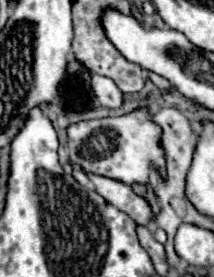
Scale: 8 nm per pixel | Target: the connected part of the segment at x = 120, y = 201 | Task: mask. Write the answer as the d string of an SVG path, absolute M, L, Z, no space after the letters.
M88 172L90 182L94 184L94 190L112 206L116 206L118 210L126 212L136 224L144 224L148 226L150 222L156 220L156 214L152 212L148 200L140 194L136 194L132 190L132 186L120 182L120 180L112 180L106 176L96 176Z

